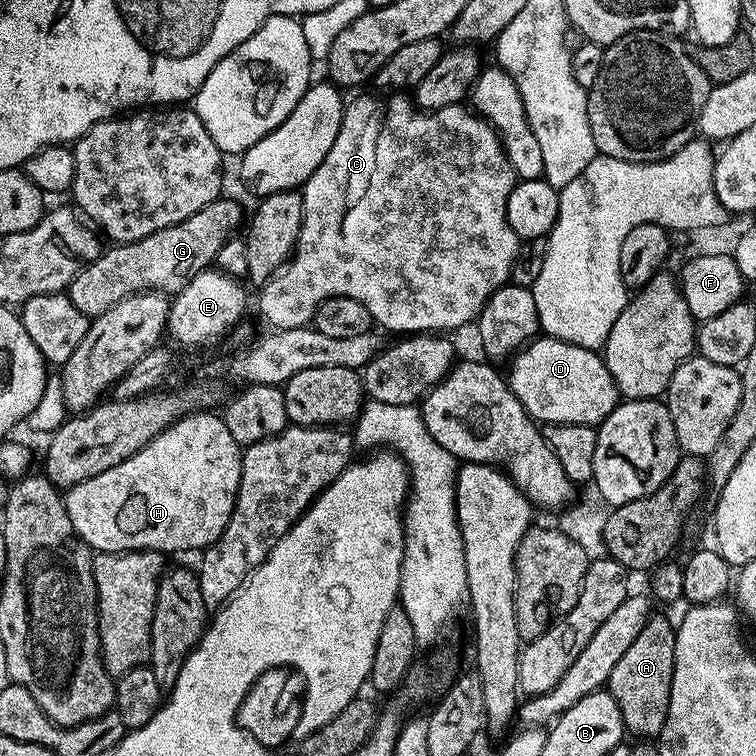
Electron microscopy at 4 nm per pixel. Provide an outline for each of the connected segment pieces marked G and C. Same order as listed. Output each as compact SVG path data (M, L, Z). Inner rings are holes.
M221 198L210 202L210 206L202 206L196 214L190 214L190 218L182 218L182 222L166 226L162 230L154 230L154 234L146 234L146 238L138 238L129 244L116 244L112 249L101 251L96 260L91 260L80 269L80 273L74 277L71 284L68 285L66 293L70 302L74 304L89 318L95 318L106 314L110 306L122 302L122 298L134 296L138 292L147 292L149 290L160 290L165 286L163 284L183 285L185 280L203 272L219 257L224 245L233 239L236 227L245 219L244 212L240 209L240 204L236 200L227 200Z
M388 94L385 100L375 100L372 96L360 96L357 100L349 99L347 101L344 117L341 120L341 128L338 130L338 136L334 140L333 146L330 148L330 152L326 154L325 160L320 166L313 172L313 176L305 181L302 187L302 195L304 198L304 217L302 218L302 226L300 227L300 233L298 234L298 242L296 248L292 251L288 261L280 267L277 272L273 273L268 280L265 280L260 292L260 312L264 315L264 320L273 329L278 328L302 328L309 323L310 317L319 308L322 302L329 300L331 296L345 296L346 298L354 298L358 302L362 302L362 306L366 306L366 310L370 310L373 321L381 329L389 328L392 332L400 332L396 334L428 334L433 330L448 330L444 328L460 328L463 324L468 324L477 319L480 315L480 309L483 308L484 303L487 302L493 294L496 293L500 287L506 283L509 283L510 277L508 276L512 272L512 267L516 264L516 255L520 252L522 247L522 241L519 236L514 234L514 230L508 224L506 218L506 206L508 205L508 199L512 193L512 187L518 182L516 172L512 168L512 164L508 160L508 154L504 147L504 141L500 139L499 132L484 119L483 116L477 114L475 111L469 110L463 103L451 104L450 106L442 106L441 108L434 108L431 110L414 110L414 104L411 99L408 100L404 97L404 94Z

